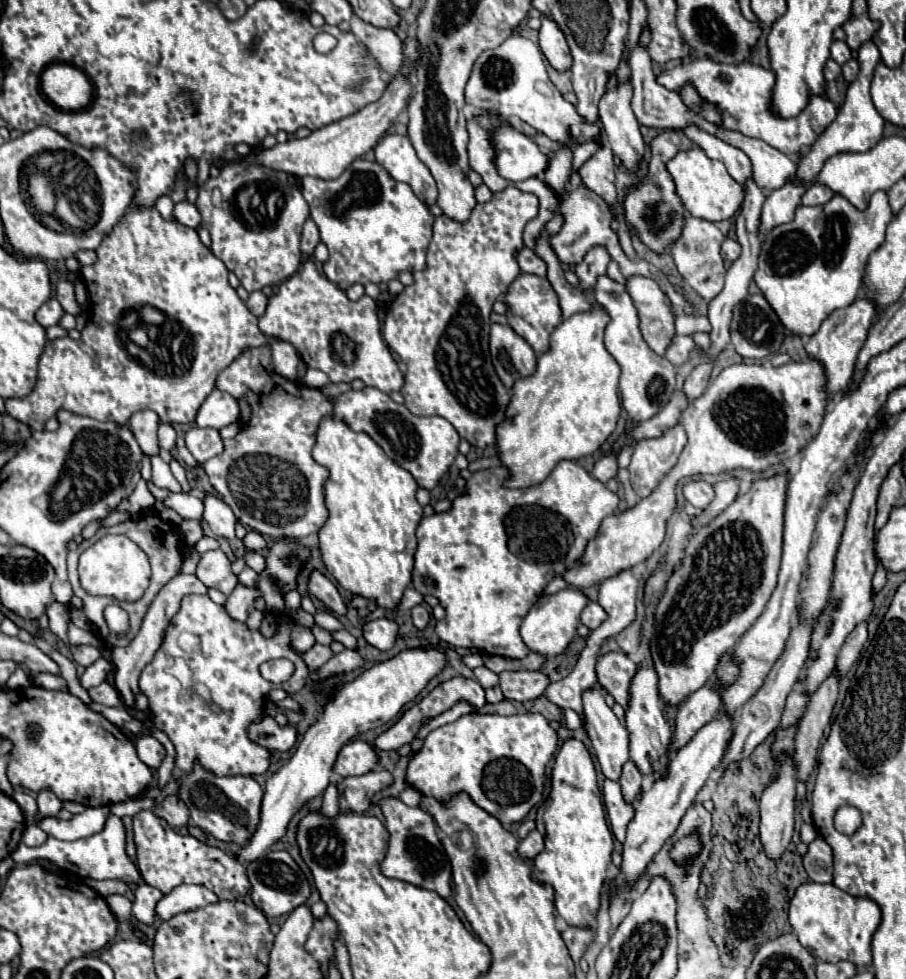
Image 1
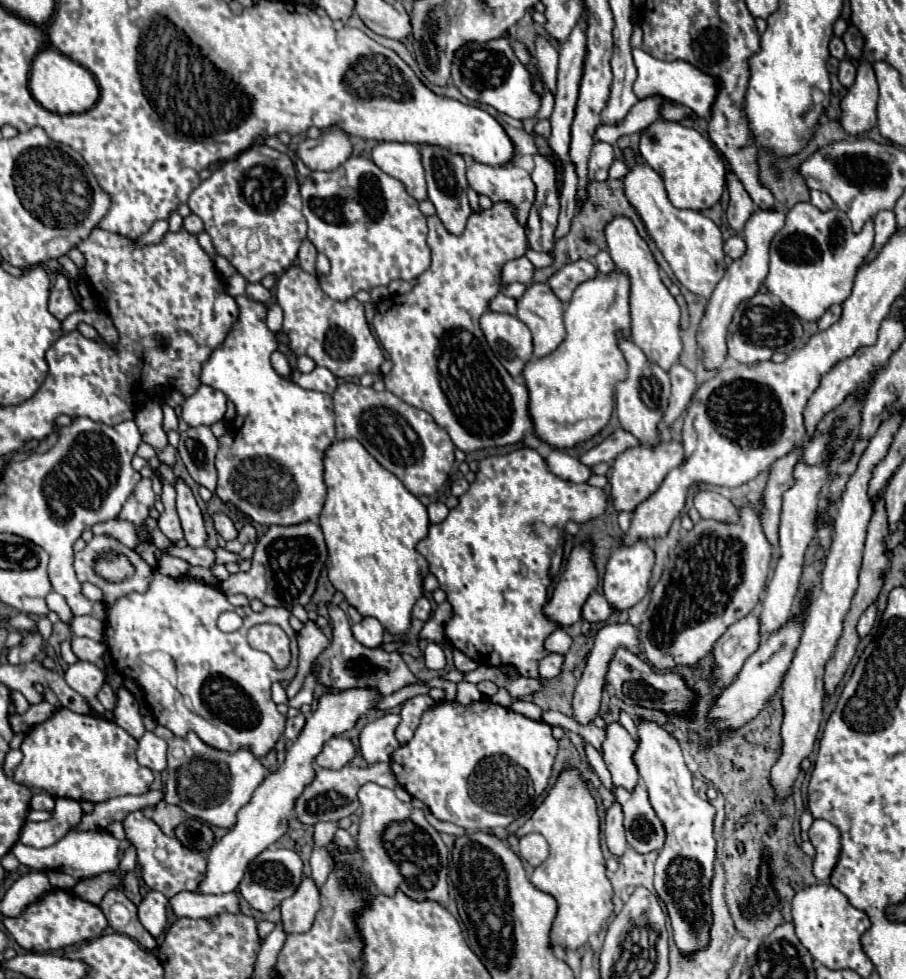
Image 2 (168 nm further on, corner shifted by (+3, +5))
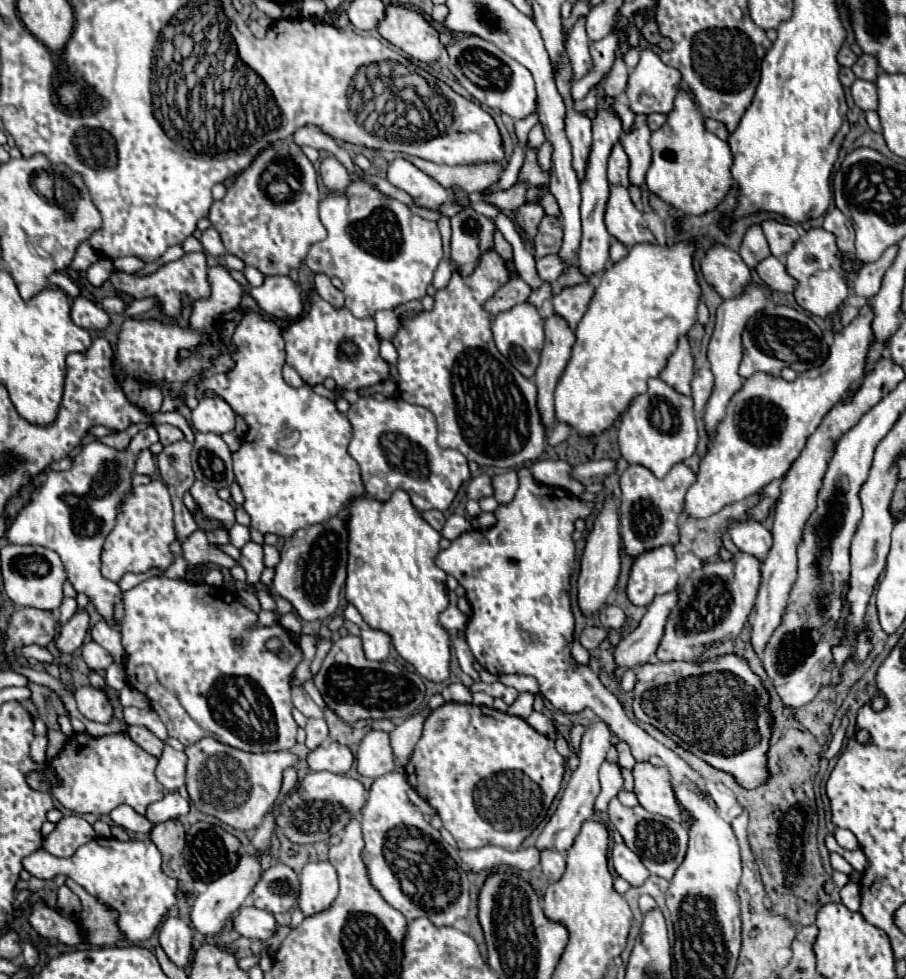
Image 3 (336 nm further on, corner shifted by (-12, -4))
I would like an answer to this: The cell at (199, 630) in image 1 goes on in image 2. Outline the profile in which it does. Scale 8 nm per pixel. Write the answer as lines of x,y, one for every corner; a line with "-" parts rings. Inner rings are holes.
94,536
84,550
76,552
74,568
80,582
92,582
104,590
106,604
108,598
116,598
116,594
126,594
108,608
106,642
118,671
121,673
128,669
130,672
124,672
123,676
134,680
144,690
144,698
150,704
152,714
158,718
160,726
172,730
176,736
184,736
188,734
188,730
194,730
198,738
202,738
210,746
216,746
218,750
244,748
252,750
258,758
266,756
274,748
278,736
284,732
286,716
276,710
276,704
270,698
270,686
274,680
282,682
294,678
298,668
296,632
288,624
288,610
272,606
264,606
262,612
254,612
250,606
236,608
226,600
220,588
214,588
210,584
186,576
184,580
170,578
158,572
154,572
152,576
154,568
146,564
134,550
122,546
114,538
104,536
-
120,554
130,560
130,564
134,566
134,574
122,582
108,582
100,578
94,570
98,558
-
148,578
152,578
150,584
-
144,586
148,586
144,594
132,592
144,590
-
224,610
238,612
244,620
244,626
232,634
222,632
216,626
216,620
218,614
222,614
-
204,622
206,626
200,628
200,624
-
264,622
278,624
290,638
292,658
290,664
282,670
276,668
268,654
250,648
246,640
246,632
254,624
-
155,654
162,654
157,655
162,657
162,661
157,664
-
140,662
144,663
144,670
-
172,666
178,670
176,688
156,672
170,671
-
176,690
180,694
176,694
-
186,698
190,698
190,708
186,706

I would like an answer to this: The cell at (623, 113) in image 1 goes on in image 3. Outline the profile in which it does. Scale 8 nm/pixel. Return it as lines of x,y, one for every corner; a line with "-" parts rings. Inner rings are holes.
713,243
707,249
701,259
701,273
721,299
735,297
747,283
751,283
751,271
741,255
723,243

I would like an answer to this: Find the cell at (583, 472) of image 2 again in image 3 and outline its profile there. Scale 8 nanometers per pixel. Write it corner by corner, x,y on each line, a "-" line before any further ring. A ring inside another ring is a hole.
545,459
545,461
533,461
529,467
533,471
533,477
545,485
561,487
577,497
585,493
585,485
573,477
573,467
567,461

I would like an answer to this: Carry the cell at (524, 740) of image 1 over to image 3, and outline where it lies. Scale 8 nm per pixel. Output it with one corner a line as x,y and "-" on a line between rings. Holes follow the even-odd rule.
445,703
427,717
423,737
414,749
405,773
409,785
439,813
443,827
455,837
459,849
497,845
515,851
545,819
555,795
561,789
565,759
557,753
555,741
537,733
521,717
483,705
-
501,771
519,771
521,775
501,775

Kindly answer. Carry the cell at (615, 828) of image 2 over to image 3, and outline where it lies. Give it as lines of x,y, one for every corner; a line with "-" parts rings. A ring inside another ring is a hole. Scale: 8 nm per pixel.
617,843
617,845
613,847
611,857
613,857
613,867
615,867
615,871
619,873
619,877
627,879
633,887
641,885
641,883
651,875
651,873
645,869
645,865
641,863
639,855
635,855
625,843

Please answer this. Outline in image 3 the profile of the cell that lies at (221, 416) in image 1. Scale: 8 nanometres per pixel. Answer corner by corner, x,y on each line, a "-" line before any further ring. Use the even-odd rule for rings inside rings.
223,397
201,399
197,409
193,409
191,425
203,433
223,435
235,427
235,411

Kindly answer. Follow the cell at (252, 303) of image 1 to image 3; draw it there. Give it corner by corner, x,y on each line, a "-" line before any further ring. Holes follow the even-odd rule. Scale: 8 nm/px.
267,277
261,287
251,289
263,313
279,319
295,319
301,309
301,291
289,277

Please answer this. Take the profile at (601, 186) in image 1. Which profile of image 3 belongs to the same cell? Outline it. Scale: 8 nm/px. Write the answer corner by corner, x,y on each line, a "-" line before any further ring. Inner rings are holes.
621,143
613,145
613,151
609,155
609,169
607,169
607,179
609,183
619,183
623,187
629,187
629,159
621,147

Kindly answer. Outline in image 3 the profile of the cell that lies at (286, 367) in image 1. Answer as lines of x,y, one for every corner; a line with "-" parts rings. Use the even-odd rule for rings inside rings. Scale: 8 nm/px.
285,365
285,367
283,367
283,379
285,379
291,387
301,387
301,385
305,385
305,381
299,377
299,373
297,373
291,365

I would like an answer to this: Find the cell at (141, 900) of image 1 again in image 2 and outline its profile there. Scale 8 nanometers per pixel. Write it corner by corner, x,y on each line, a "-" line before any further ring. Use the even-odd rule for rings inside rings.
156,890
148,892
146,898
140,902
138,906
138,918
142,922
142,926
154,936
158,938
160,934
164,934
166,926
168,926
168,916
166,916
166,906
168,906
168,898

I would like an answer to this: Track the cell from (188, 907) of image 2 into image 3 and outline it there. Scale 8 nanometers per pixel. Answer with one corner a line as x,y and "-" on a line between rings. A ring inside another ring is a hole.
243,905
231,917
231,925
239,935
249,939
261,939
261,941
269,939
277,929
277,923
271,913
261,911
257,907
249,907
249,905

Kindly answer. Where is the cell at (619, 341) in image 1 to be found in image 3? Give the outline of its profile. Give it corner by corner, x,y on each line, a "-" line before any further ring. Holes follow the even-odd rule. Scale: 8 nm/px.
653,377
647,381
647,393
635,397
629,409
623,413
619,427
619,447
621,457
629,463
639,463
651,469
659,479
665,477
673,465
691,457
697,449
697,425
693,399
689,395
679,395
673,387
667,387
663,379

